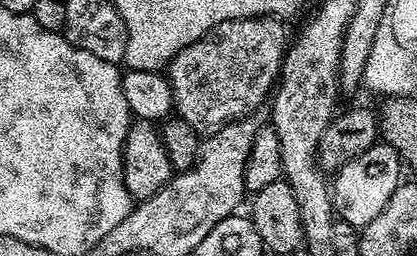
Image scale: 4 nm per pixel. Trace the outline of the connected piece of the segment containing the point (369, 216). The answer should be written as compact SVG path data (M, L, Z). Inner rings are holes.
M377 142L369 150L357 154L345 166L341 166L334 173L333 183L330 185L331 202L338 219L345 224L351 224L356 230L362 230L381 210L385 210L385 202L399 189L401 159L392 145ZM335 180L335 184L334 184Z

